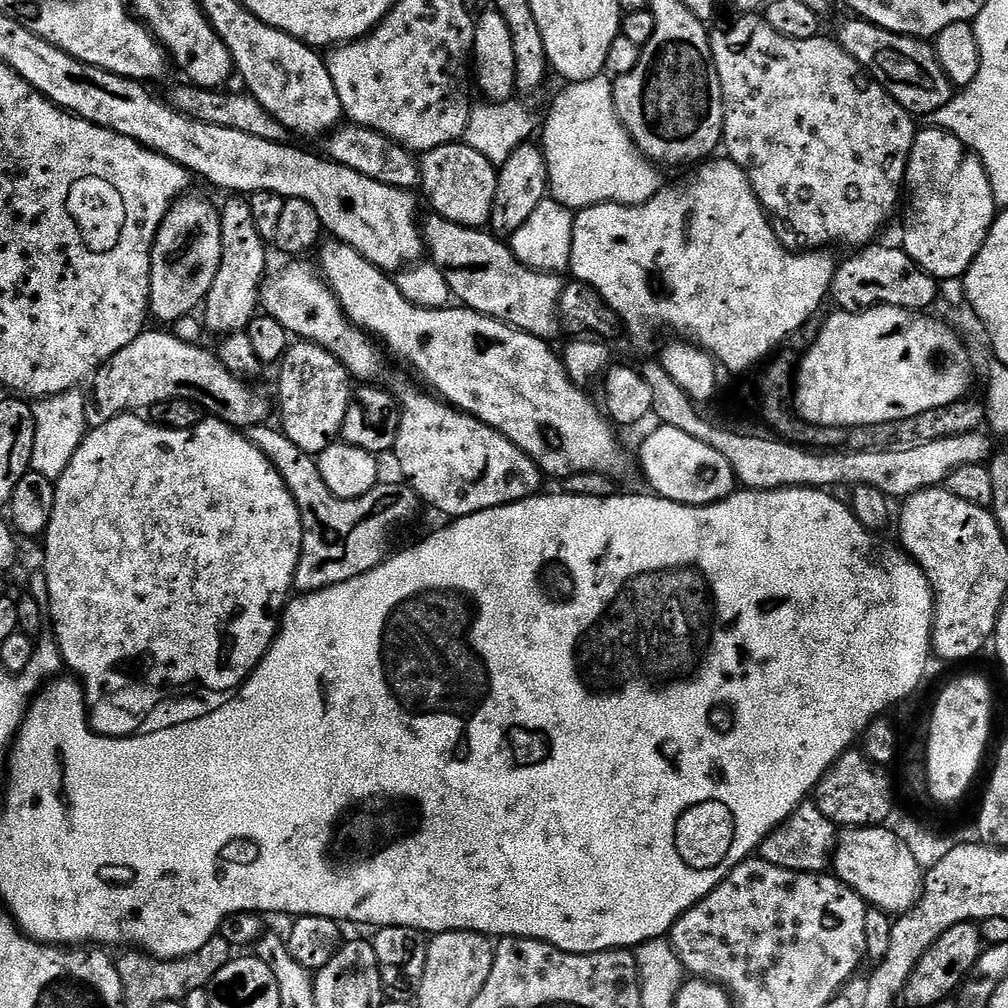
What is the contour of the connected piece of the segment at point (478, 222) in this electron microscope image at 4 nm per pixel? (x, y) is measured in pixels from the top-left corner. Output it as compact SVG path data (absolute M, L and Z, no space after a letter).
M467 142L438 146L419 157L419 187L432 199L432 212L463 228L483 229L492 218L498 168L479 148Z

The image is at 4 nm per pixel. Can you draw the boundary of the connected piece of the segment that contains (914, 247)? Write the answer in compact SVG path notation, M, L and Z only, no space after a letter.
M924 126L917 131L916 138L912 142L912 152L908 156L908 170L904 174L904 184L906 196L908 192L908 209L904 212L902 251L923 272L935 276L937 281L956 279L959 281L976 260L976 255L983 248L998 216L998 205L983 162L958 137L952 136L941 128Z

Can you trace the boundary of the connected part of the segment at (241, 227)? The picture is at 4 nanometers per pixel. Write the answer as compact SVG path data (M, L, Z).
M228 198L219 213L222 258L208 295L202 301L202 313L204 312L204 324L210 331L232 334L235 328L243 329L248 321L257 315L258 289L265 275L264 244L260 241L262 233L252 219L252 205L247 199Z

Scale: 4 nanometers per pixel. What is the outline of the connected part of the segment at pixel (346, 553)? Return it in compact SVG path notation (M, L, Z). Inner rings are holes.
M256 426L251 429L250 439L284 479L284 485L296 502L300 512L299 523L304 524L304 536L299 541L300 559L296 561L294 588L297 593L316 592L331 584L341 584L360 576L381 563L388 544L388 531L399 524L408 524L422 509L422 501L407 483L384 484L376 487L358 500L340 500L332 496L320 480L315 463L305 457L279 427Z

